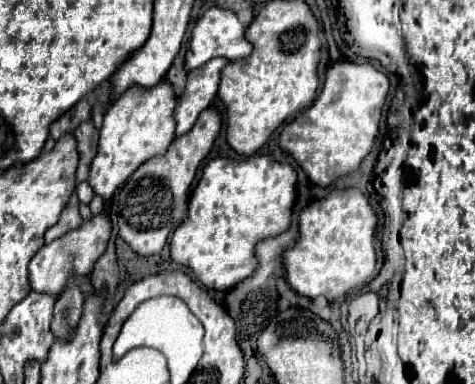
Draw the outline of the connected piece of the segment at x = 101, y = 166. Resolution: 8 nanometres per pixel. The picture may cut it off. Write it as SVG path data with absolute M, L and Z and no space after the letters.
M161 81L153 89L131 87L113 105L107 107L103 127L99 131L97 155L89 169L87 183L105 201L129 179L129 175L147 159L163 155L171 141L175 139L175 119L171 111L175 109L175 93L167 81Z

